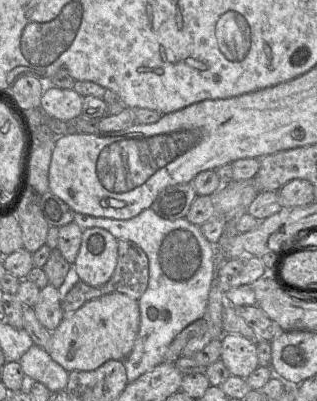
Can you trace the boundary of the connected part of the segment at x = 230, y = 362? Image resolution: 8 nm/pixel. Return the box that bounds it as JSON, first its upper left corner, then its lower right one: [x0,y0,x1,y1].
[221,333,258,378]

